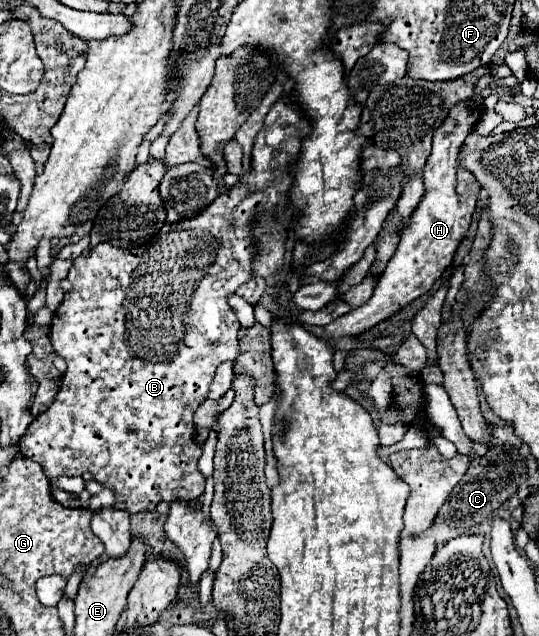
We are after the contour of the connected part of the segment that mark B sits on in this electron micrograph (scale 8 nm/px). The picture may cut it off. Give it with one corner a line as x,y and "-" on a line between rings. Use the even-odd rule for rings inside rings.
282,95
280,103
274,103
270,113
264,119
264,129
258,133
256,141
254,141
254,151
252,151
252,167
248,173
240,175
238,183
218,195
210,207
206,207
198,217
182,221
182,223
174,223
174,225
164,225
160,229
160,233
156,235
156,239
144,247
138,249
118,249
112,247
110,243
98,243
96,247
90,249
90,253
84,257
76,257
72,261
72,267
68,271
68,281
72,283
72,289
64,293
64,301
60,303
60,307
54,311
54,319
50,325
50,341
52,347
56,351
56,355
60,355
68,369
62,375
62,383
60,383
60,391
54,399
54,403
46,409
46,413
40,413
30,427
26,429
24,437
20,439
20,453
36,463
42,465
44,473
50,479
56,479
60,475
82,475
86,471
90,471
94,475
96,481
100,481
104,487
110,487
116,493
116,509
126,509
128,513
140,513
140,511
152,511
160,501
188,501
188,499
198,499
204,493
204,477
198,471
196,463
198,457
202,455
202,447
194,441
194,421
192,415
196,411
196,407
206,399
208,395
208,385
216,373
216,367
224,361
234,363
238,357
238,329
240,323
236,319
236,315
232,313
232,309
228,307
228,295
232,295
242,283
246,283
252,275
254,275
254,263
258,259
258,245
256,245
256,237
254,237
254,229
256,229
256,219
260,215
266,213
274,213
274,215
284,215
288,209
288,195
292,189
292,175
290,175
290,167
296,163
296,157
300,155
300,145
302,139
308,135
304,121
308,123
308,119
302,117
302,107
294,101
294,97
290,95
-
278,125
286,131
284,139
278,145
268,145
266,143
266,129

